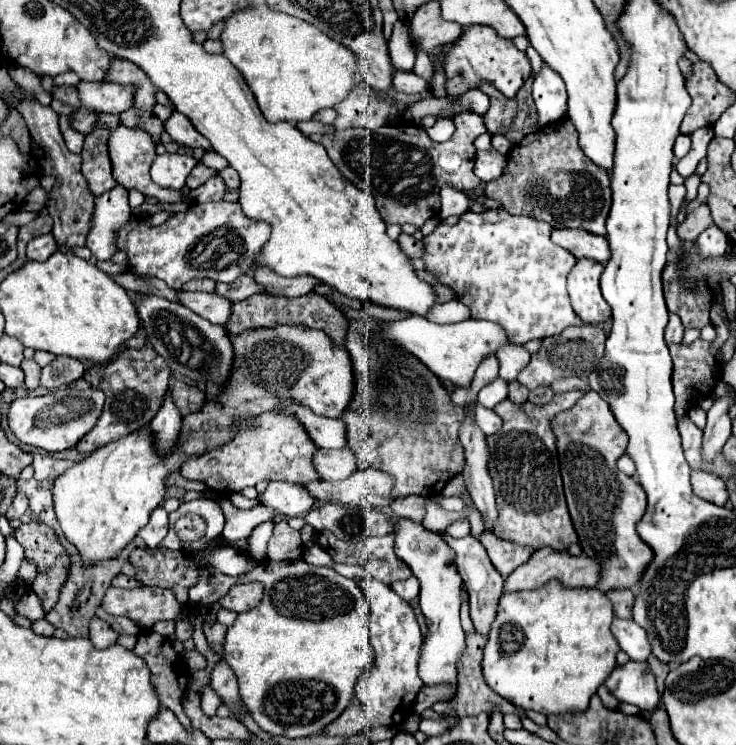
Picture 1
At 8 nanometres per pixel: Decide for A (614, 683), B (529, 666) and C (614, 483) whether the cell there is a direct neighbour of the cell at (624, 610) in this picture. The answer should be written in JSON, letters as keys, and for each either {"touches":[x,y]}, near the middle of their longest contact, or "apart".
{"A":"apart","B":{"touches":[610,603]},"C":{"touches":[621,589]}}

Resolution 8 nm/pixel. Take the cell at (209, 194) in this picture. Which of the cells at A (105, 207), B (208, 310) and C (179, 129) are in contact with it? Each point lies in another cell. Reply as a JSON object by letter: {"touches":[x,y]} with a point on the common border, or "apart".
{"A":"apart","B":"apart","C":"apart"}

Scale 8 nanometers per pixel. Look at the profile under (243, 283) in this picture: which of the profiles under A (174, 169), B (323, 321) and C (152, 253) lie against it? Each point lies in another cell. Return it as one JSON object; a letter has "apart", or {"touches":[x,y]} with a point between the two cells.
{"A":"apart","B":{"touches":[246,297]},"C":{"touches":[234,280]}}

